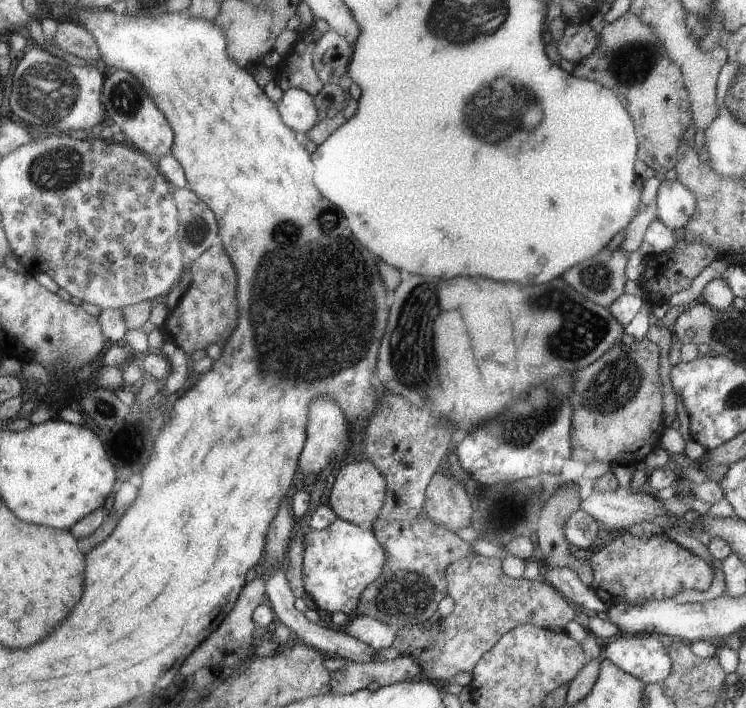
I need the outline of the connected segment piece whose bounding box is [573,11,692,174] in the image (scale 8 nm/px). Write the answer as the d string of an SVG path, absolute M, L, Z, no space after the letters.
M626 11L613 22L605 22L601 32L598 33L595 50L573 64L575 64L573 76L587 78L587 80L612 90L621 106L629 113L635 125L635 132L638 133L639 160L642 160L653 171L663 174L674 168L678 160L680 136L692 120L690 99L689 93L682 83L681 69L667 56L662 41L651 32L651 28L645 22L640 21L638 16Z

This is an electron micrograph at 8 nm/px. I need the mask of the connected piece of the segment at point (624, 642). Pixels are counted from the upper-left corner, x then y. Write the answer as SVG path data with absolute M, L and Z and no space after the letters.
M618 634L616 640L613 640L603 648L599 658L610 660L623 672L639 677L639 680L642 680L645 684L660 683L670 674L672 665L670 655L665 652L661 642L655 640L655 638L641 638L641 634L639 634L639 638L637 638L637 635L627 635L627 638L623 638L623 634Z

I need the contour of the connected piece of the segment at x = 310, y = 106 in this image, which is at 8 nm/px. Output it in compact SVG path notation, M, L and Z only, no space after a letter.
M301 89L282 91L281 98L275 103L287 128L295 129L305 136L306 132L316 123L316 106L312 96Z

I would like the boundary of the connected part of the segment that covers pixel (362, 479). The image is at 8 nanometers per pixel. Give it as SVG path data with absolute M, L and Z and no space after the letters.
M363 459L359 462L348 463L343 466L338 475L332 479L332 489L329 492L328 505L333 509L337 519L354 525L373 523L379 516L386 494L386 480L371 461Z

